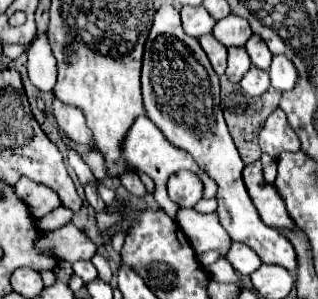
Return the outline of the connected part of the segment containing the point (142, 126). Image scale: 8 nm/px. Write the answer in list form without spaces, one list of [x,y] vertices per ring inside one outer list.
[[[139,115],[139,119],[135,119],[135,123],[131,125],[131,129],[129,129],[127,135],[123,137],[121,155],[123,155],[123,159],[125,159],[125,163],[127,163],[129,167],[133,167],[135,171],[147,173],[147,175],[155,181],[155,193],[153,193],[153,197],[155,197],[155,201],[159,203],[159,207],[161,207],[163,211],[167,211],[167,215],[171,215],[171,219],[175,219],[175,221],[177,221],[177,211],[179,211],[179,207],[175,207],[175,203],[171,203],[171,199],[169,199],[169,195],[167,195],[167,191],[165,191],[167,179],[169,179],[171,175],[175,175],[175,171],[179,171],[179,169],[195,171],[195,173],[199,175],[199,179],[203,181],[203,185],[205,185],[203,197],[205,197],[205,199],[215,197],[215,191],[217,191],[215,181],[213,181],[205,171],[201,171],[201,169],[197,167],[197,163],[193,161],[193,157],[191,157],[189,153],[185,153],[185,151],[173,147],[173,145],[163,137],[163,133],[161,133],[145,115]]]

